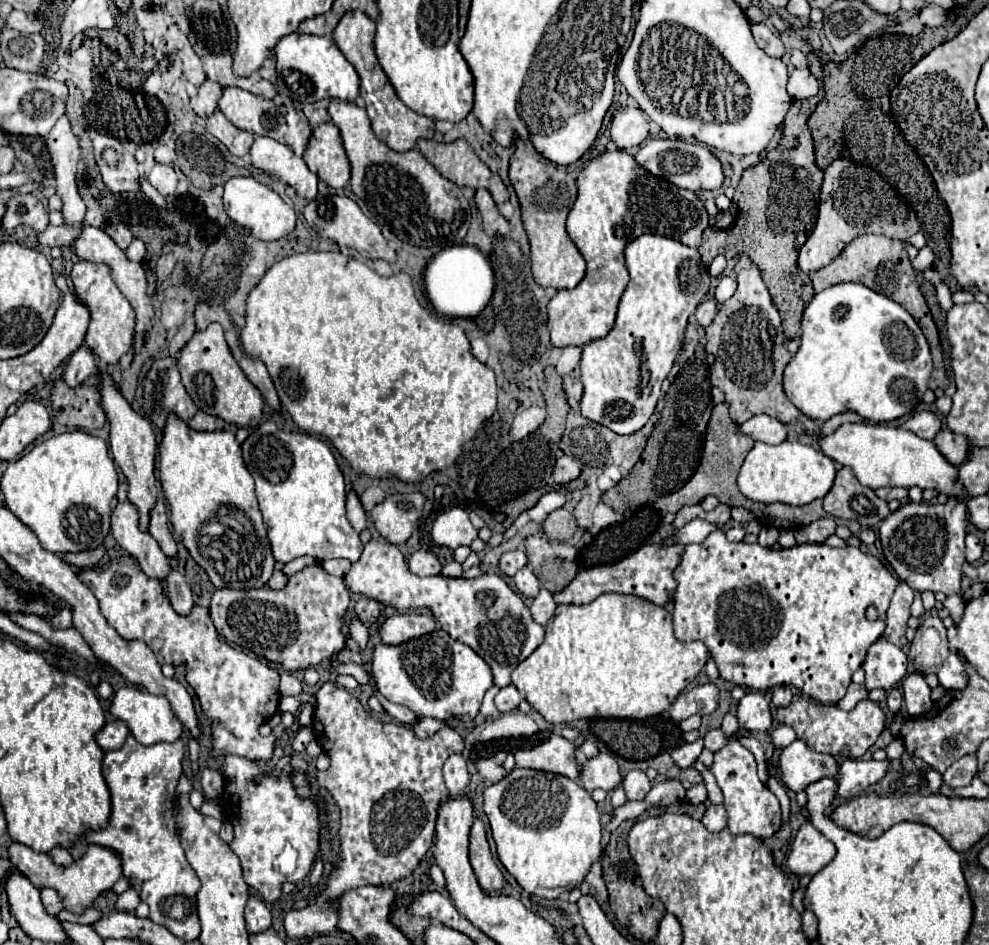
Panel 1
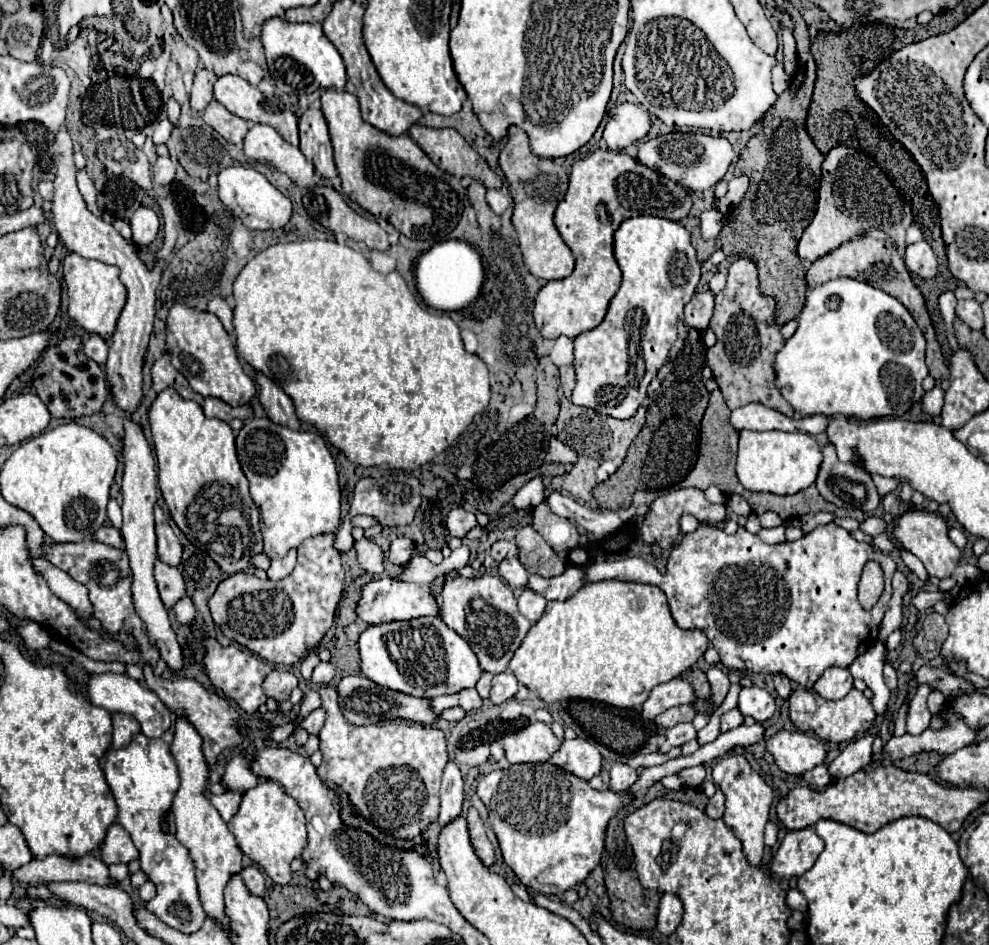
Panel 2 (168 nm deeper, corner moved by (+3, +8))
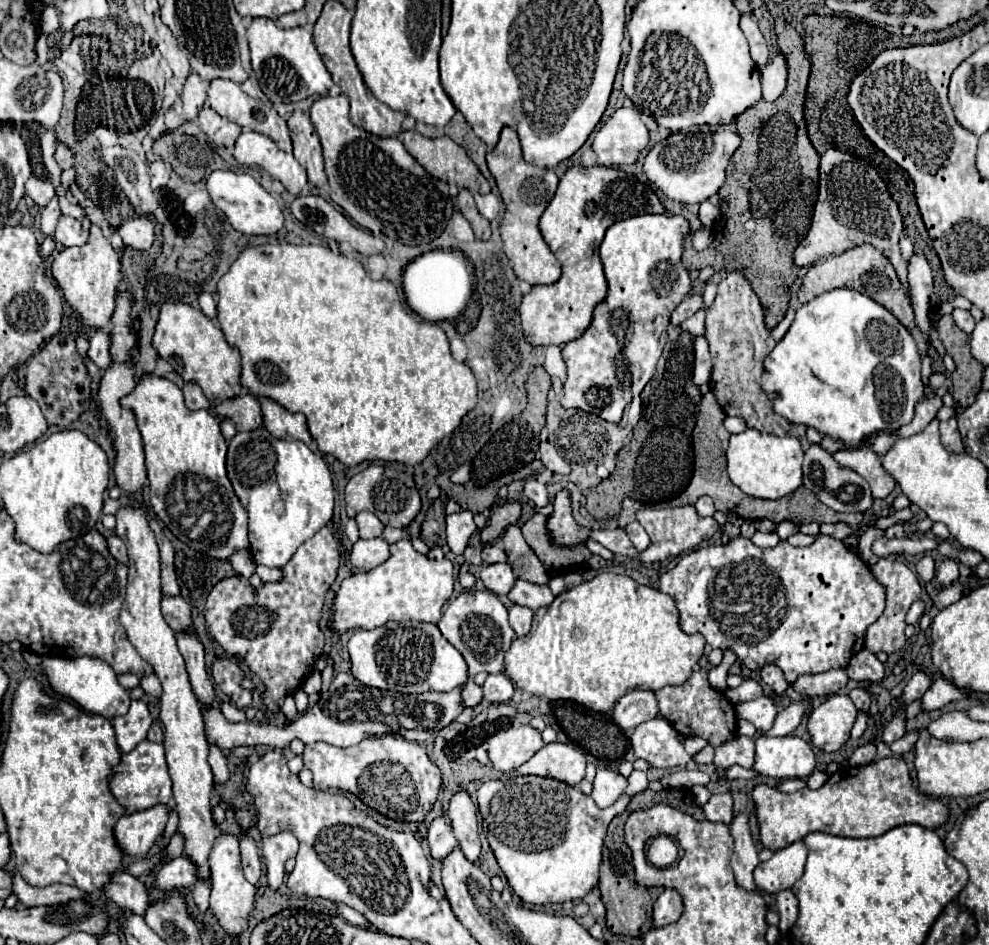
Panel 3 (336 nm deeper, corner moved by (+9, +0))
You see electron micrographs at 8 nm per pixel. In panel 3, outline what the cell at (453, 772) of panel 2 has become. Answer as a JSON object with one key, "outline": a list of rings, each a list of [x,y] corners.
{"outline":[[[438,816],[428,830],[428,848],[430,848],[430,856],[432,860],[442,860],[450,854],[450,850],[454,850],[458,846],[452,826],[444,816]]]}

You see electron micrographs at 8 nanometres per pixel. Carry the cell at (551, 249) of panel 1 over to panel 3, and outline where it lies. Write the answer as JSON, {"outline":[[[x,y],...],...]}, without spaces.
{"outline":[[[508,126],[500,132],[500,142],[496,144],[496,148],[486,154],[486,162],[488,162],[490,174],[494,176],[494,180],[498,184],[502,202],[506,206],[504,218],[500,222],[500,236],[504,242],[504,254],[514,264],[512,266],[514,274],[532,286],[534,284],[554,284],[562,274],[560,262],[550,252],[548,244],[544,242],[544,238],[538,230],[538,220],[540,220],[542,212],[546,210],[546,206],[550,204],[550,200],[554,198],[554,192],[558,186],[558,176],[554,174],[554,170],[546,170],[546,168],[528,164],[522,158],[518,134]]]}

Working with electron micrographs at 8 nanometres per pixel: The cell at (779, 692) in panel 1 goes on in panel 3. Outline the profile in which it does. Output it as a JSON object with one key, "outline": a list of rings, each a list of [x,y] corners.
{"outline":[[[766,664],[766,666],[762,666],[760,676],[762,676],[762,680],[764,680],[768,686],[774,688],[776,694],[786,692],[788,682],[786,682],[786,678],[784,678],[784,672],[782,672],[778,666],[774,666],[774,664]]]}

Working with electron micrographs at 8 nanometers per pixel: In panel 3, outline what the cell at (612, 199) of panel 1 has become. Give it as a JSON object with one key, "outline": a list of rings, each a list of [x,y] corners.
{"outline":[[[572,166],[566,170],[566,174],[560,178],[560,184],[558,184],[558,190],[556,190],[552,202],[544,210],[540,224],[538,224],[548,248],[554,252],[554,256],[562,264],[562,276],[556,284],[532,286],[532,290],[522,296],[522,304],[520,304],[518,312],[520,312],[522,332],[524,332],[524,338],[528,340],[528,344],[532,344],[532,346],[550,346],[550,344],[564,346],[570,340],[576,340],[584,334],[584,330],[592,322],[592,310],[604,300],[606,290],[608,290],[602,262],[598,256],[598,248],[604,238],[604,232],[614,222],[632,218],[632,216],[640,216],[640,214],[664,214],[664,208],[662,208],[660,200],[656,198],[656,194],[652,192],[652,188],[648,184],[638,182],[638,178],[634,178],[632,174],[626,174],[618,168],[604,168],[604,166],[592,166],[592,168]]]}

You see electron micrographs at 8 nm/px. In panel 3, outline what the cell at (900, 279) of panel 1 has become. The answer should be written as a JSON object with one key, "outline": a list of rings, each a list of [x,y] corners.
{"outline":[[[856,246],[856,248],[850,248],[846,250],[844,254],[840,256],[830,256],[828,260],[824,262],[816,262],[808,272],[806,276],[802,278],[802,284],[798,288],[798,302],[800,304],[806,304],[810,302],[814,296],[818,294],[824,294],[828,290],[834,290],[834,288],[842,288],[842,286],[848,286],[848,288],[854,288],[858,292],[864,292],[866,296],[870,296],[872,300],[876,300],[880,306],[884,306],[886,310],[890,310],[906,328],[908,332],[914,336],[916,344],[918,344],[918,352],[920,356],[926,356],[926,350],[928,350],[928,342],[926,342],[926,336],[920,332],[920,328],[916,326],[914,322],[914,310],[912,310],[912,304],[892,268],[892,264],[888,262],[888,258],[876,250],[874,246]]]}

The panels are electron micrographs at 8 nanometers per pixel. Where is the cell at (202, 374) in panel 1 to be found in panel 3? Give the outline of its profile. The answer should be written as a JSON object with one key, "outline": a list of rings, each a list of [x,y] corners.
{"outline":[[[166,302],[160,306],[160,318],[156,324],[156,332],[152,338],[152,346],[158,350],[158,354],[172,364],[172,368],[188,382],[194,380],[200,384],[200,388],[204,390],[204,394],[210,400],[226,400],[226,398],[234,398],[242,392],[240,386],[240,354],[238,348],[230,346],[222,334],[222,330],[218,328],[218,324],[210,318],[206,318],[206,314],[200,312],[200,308],[194,308],[190,304],[184,302]]]}

